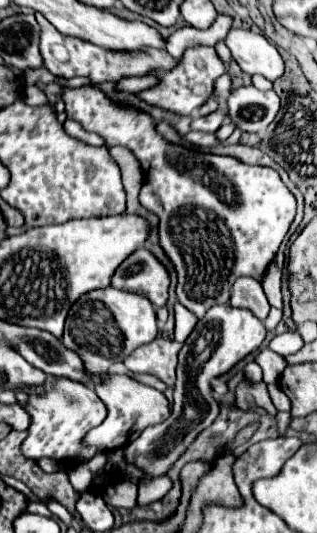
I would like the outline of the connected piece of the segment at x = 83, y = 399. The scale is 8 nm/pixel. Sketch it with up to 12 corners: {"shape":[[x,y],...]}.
{"shape":[[46,378],[30,396],[22,454],[58,462],[96,452],[82,446],[106,406],[92,388]]}

